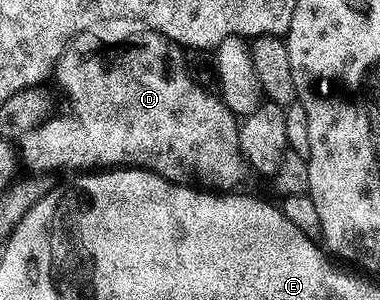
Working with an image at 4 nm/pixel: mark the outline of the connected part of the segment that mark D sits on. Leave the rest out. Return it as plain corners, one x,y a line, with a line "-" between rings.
140,30
140,35
131,35
128,39
120,41
116,47
111,47
108,51
94,51
95,43
91,39
76,37
71,40
70,47
63,51
62,57
55,64
53,72
53,83
63,90
63,95
67,98
67,103
71,106
71,115
75,119
70,119
67,115
55,115
44,118
40,127
32,129
28,135
24,135
21,140
21,163
28,167
31,173
52,173
51,171
71,171
70,173
87,173
92,169
142,169
147,173
154,173
163,179
168,179
171,183
181,183
184,185
194,185
199,189
210,189
215,193
231,193
246,175
249,175
249,168
244,160
239,148
239,123
236,116
232,115
218,94
207,92
208,88
204,84
196,81
187,72
187,67
183,64
184,48
174,43
172,39
167,39
161,33

